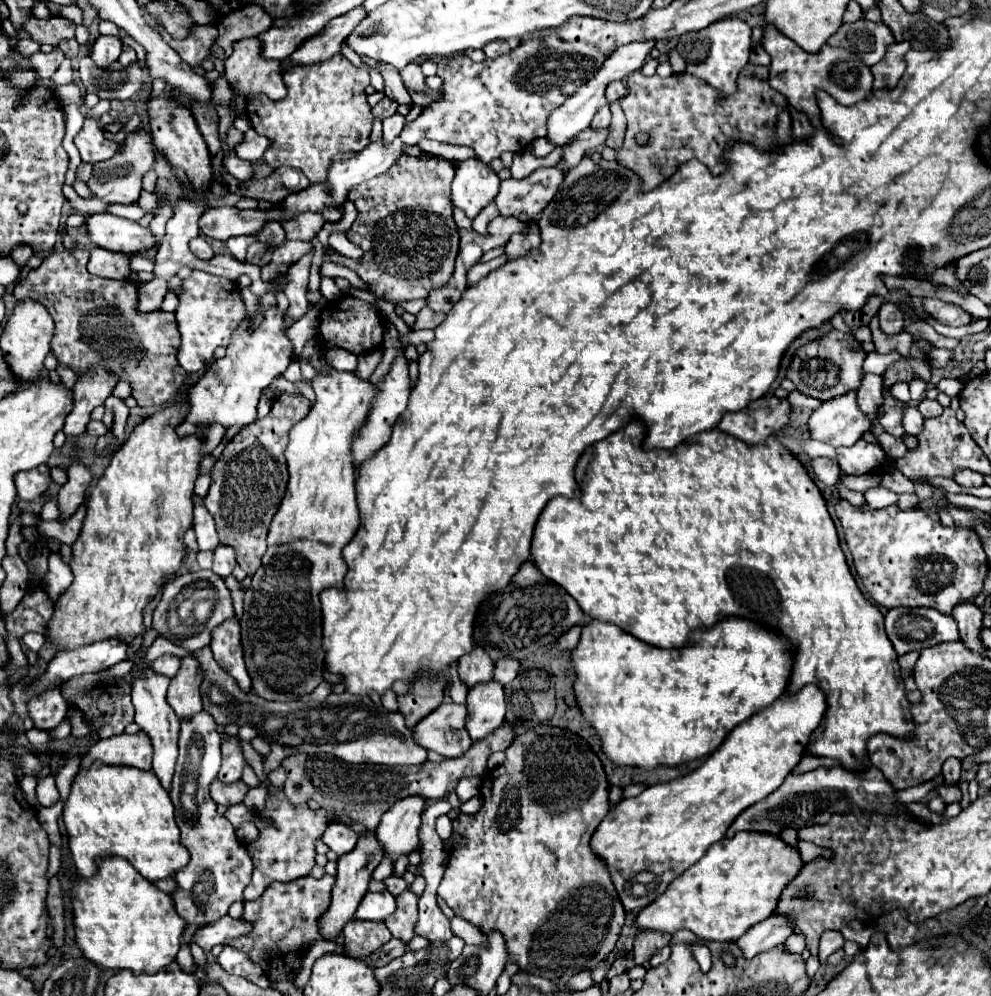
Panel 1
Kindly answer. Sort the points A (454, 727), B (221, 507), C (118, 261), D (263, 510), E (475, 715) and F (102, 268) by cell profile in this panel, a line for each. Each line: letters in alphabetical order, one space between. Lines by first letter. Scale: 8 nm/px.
A
B D
C F
E

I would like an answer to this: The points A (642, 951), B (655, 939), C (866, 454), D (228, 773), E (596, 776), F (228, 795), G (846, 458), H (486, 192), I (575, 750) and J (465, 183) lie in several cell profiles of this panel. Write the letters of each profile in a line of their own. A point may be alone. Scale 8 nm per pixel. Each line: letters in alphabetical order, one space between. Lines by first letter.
A B
C G
D
E I
F
H J

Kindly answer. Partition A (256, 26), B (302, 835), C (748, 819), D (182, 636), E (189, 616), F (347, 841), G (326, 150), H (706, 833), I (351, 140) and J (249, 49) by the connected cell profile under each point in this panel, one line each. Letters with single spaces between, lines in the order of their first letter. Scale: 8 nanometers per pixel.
A
B
C
D E
F
G I
H
J

